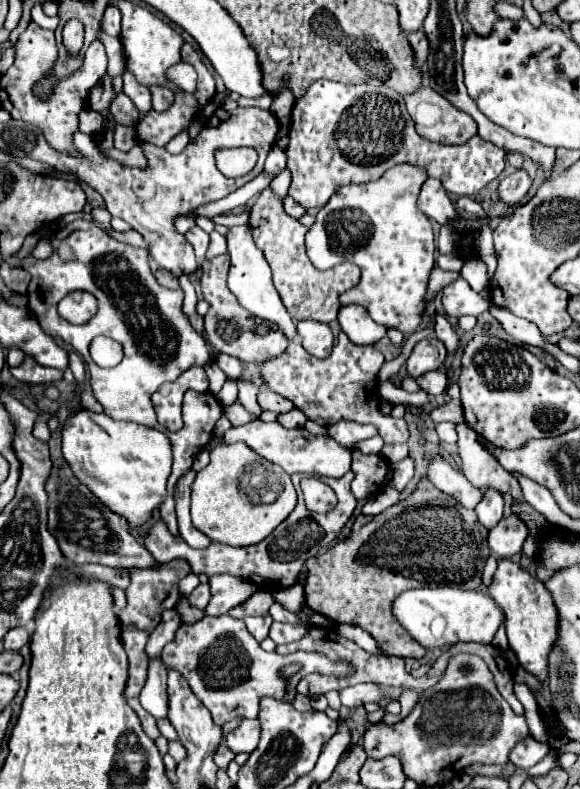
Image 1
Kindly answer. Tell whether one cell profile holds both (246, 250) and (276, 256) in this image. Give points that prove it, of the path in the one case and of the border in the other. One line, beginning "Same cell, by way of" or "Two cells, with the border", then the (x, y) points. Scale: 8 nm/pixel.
Two cells, with the border (250, 226), (256, 245), (260, 248), (268, 265), (271, 267), (273, 282), (280, 294), (282, 303), (291, 315), (293, 322), (296, 323)

